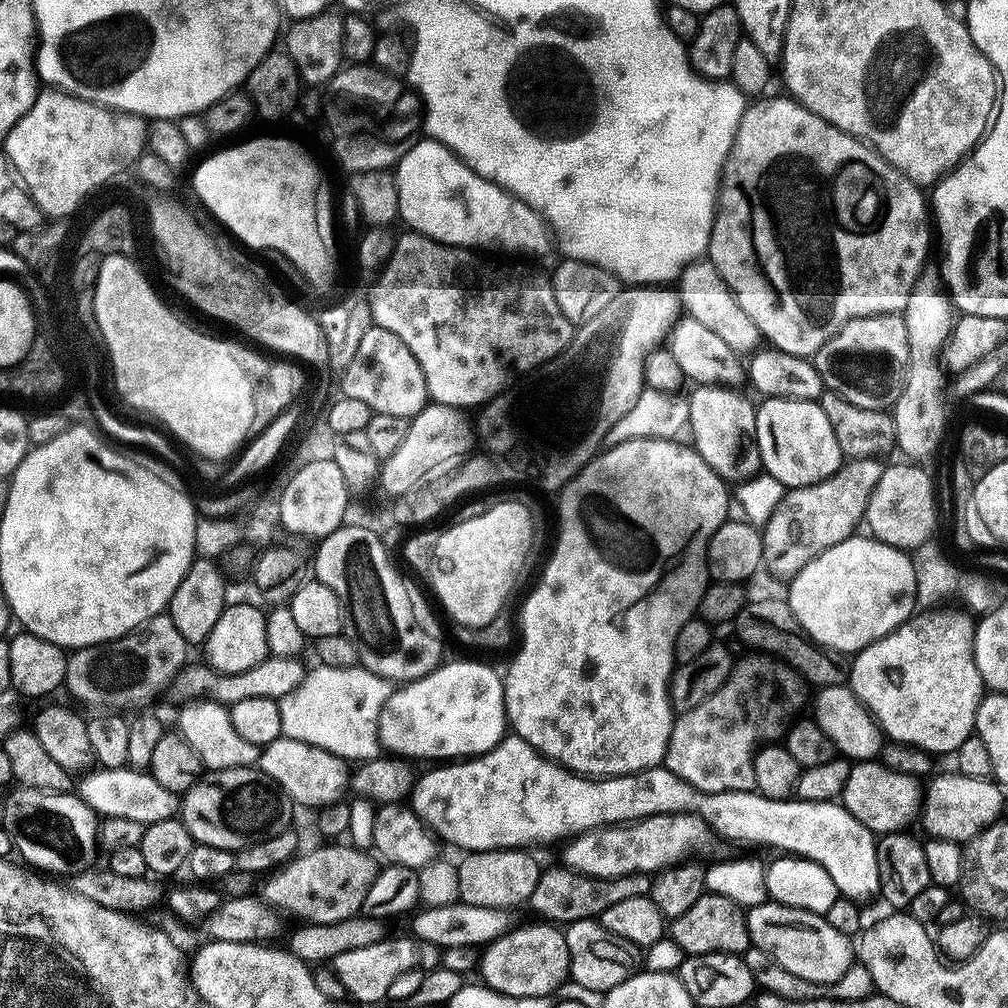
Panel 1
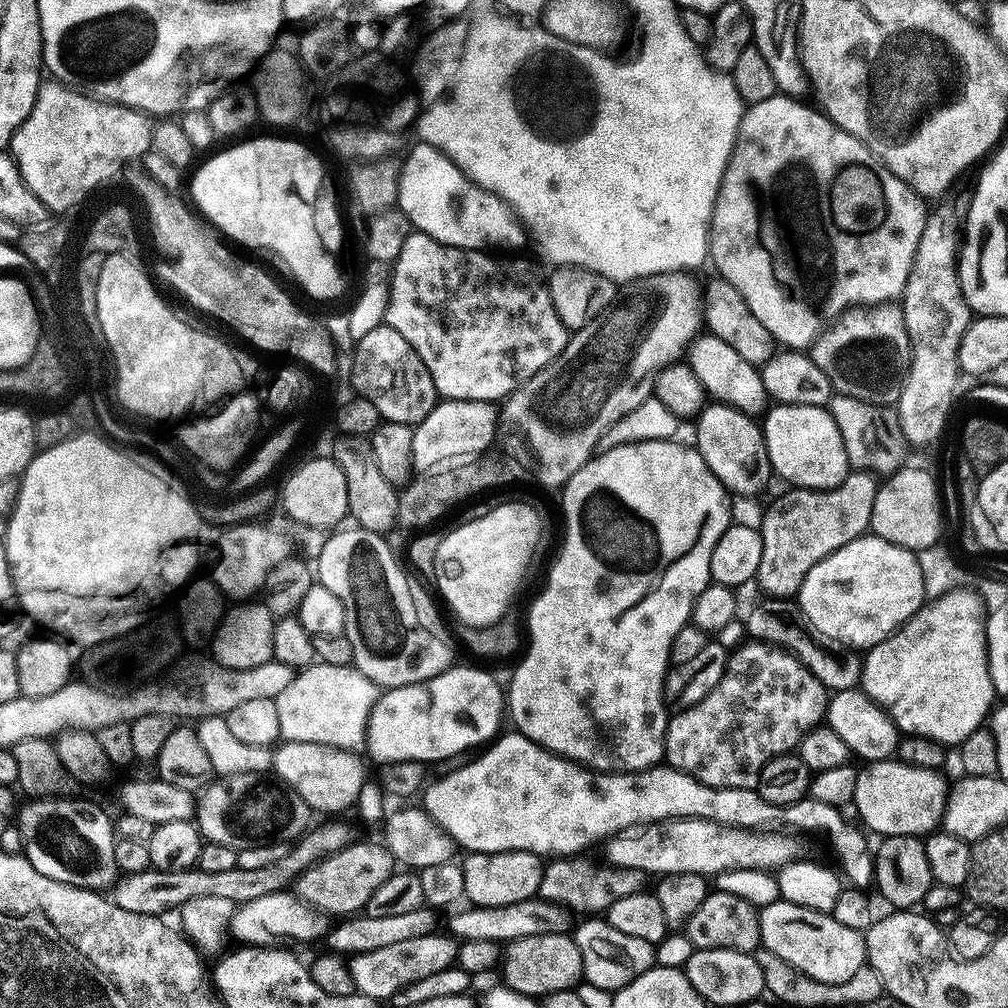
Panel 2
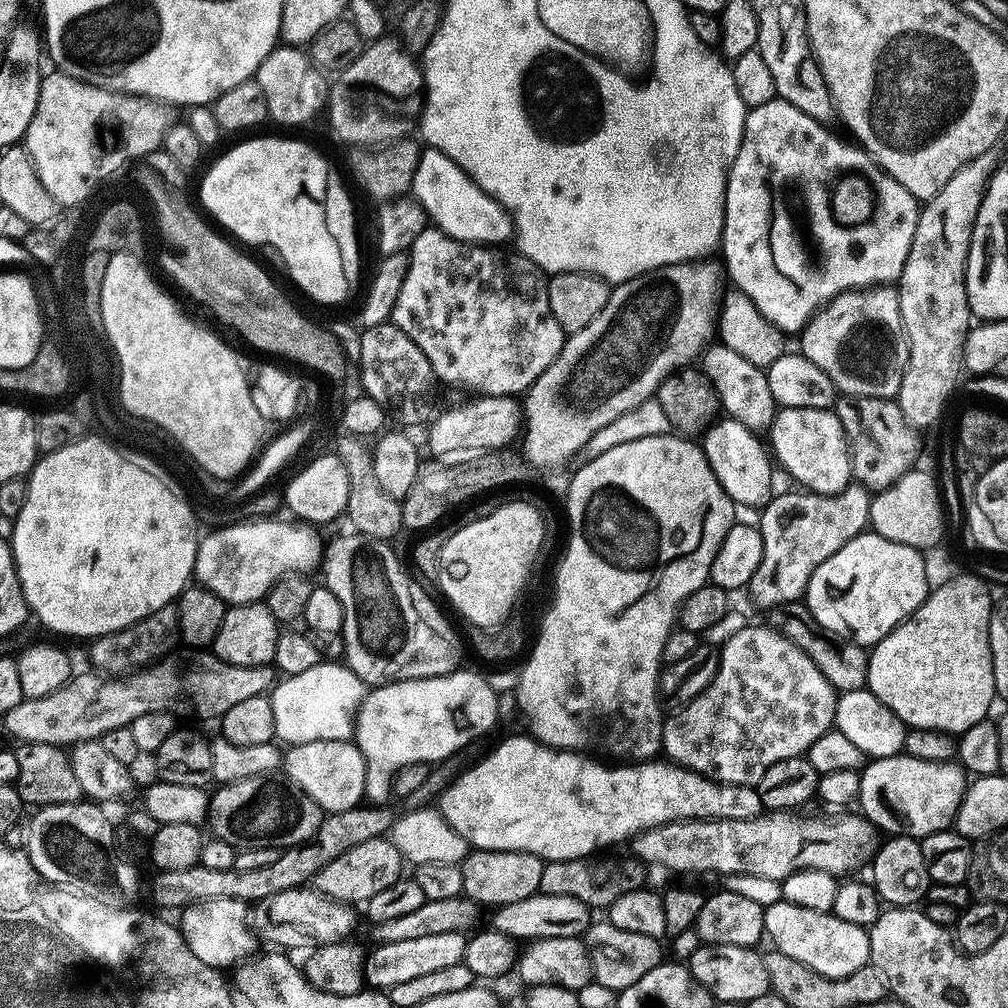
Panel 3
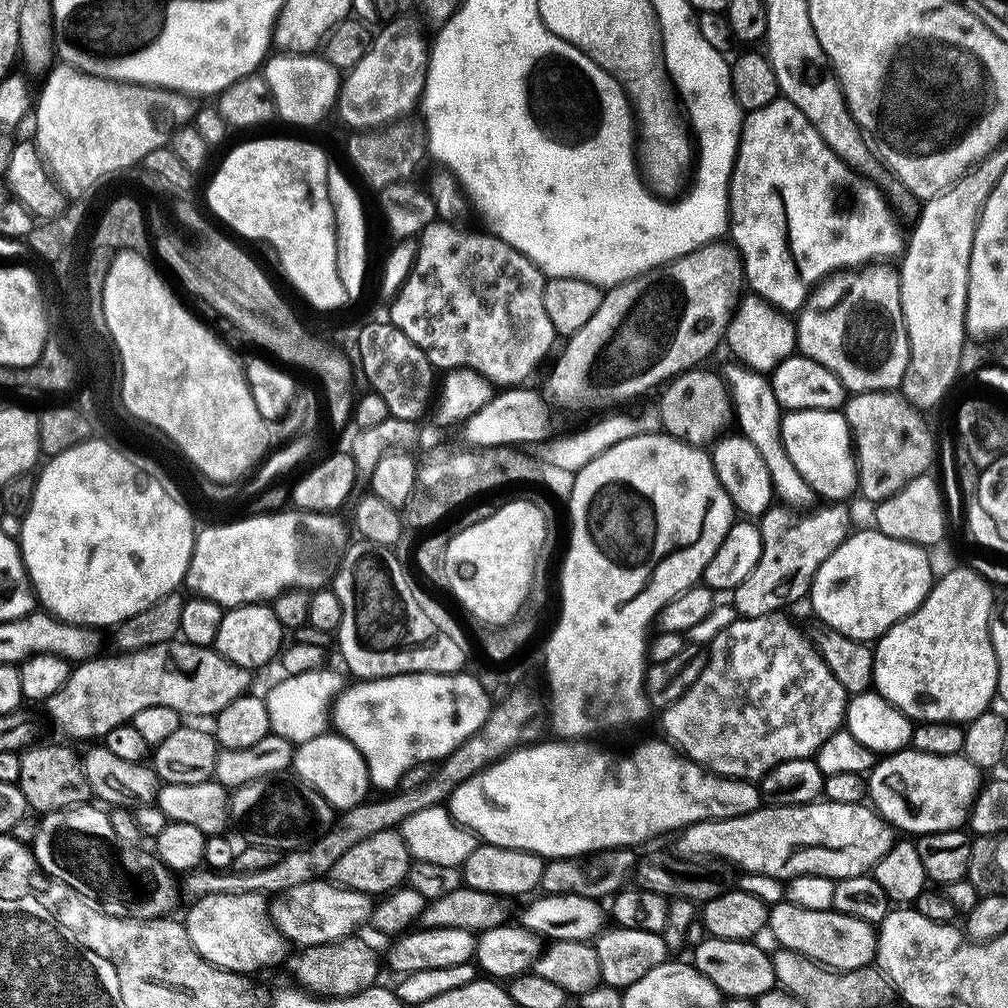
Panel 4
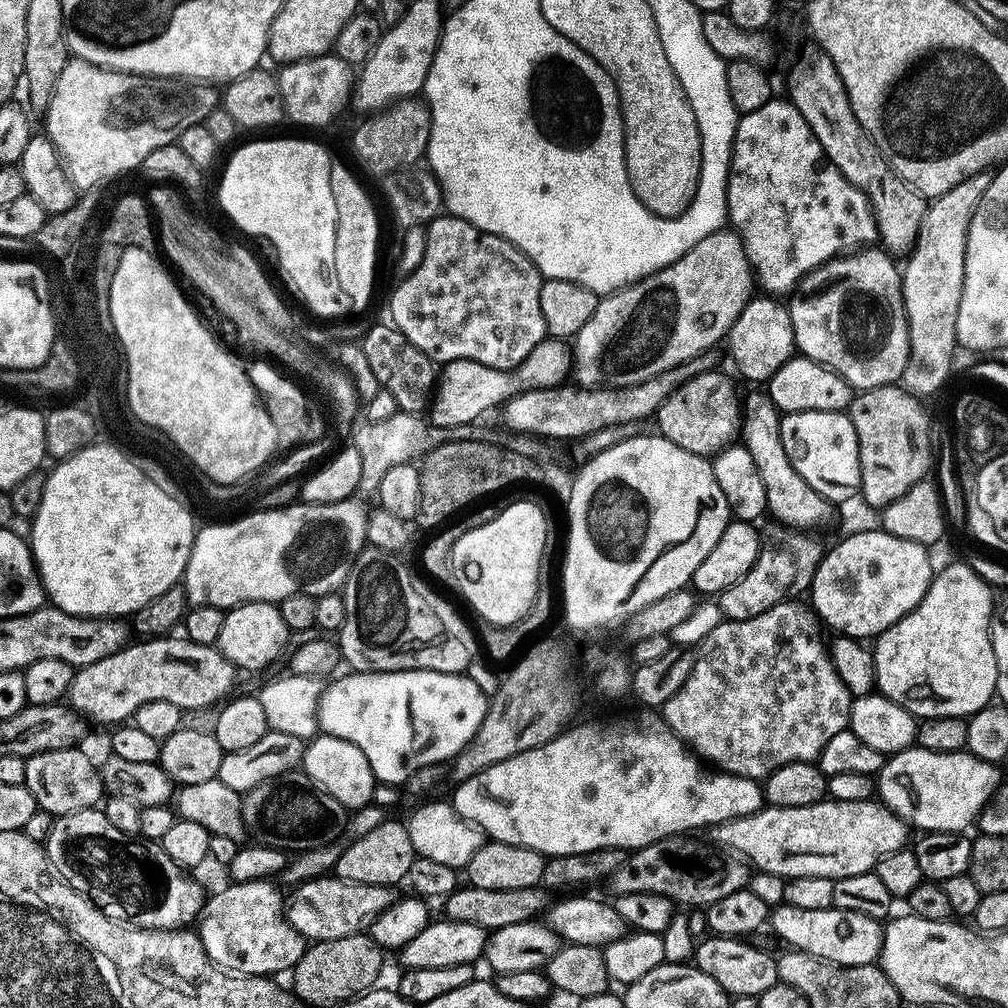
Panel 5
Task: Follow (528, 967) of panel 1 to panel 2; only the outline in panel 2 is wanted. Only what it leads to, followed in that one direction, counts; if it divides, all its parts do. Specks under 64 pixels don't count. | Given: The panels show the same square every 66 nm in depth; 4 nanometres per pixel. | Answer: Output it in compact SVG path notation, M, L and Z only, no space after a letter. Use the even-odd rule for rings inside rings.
M543 932L541 936L520 937L503 949L503 987L524 996L545 998L558 991L575 989L581 983L582 956L578 954L575 939L568 932Z

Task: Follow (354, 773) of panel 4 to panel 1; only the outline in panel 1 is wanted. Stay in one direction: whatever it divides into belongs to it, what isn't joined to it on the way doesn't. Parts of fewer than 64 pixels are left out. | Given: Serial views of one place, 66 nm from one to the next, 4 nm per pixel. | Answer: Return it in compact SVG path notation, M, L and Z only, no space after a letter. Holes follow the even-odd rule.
M281 738L263 745L259 771L269 776L289 801L319 810L339 801L350 782L350 768L340 757L313 744Z

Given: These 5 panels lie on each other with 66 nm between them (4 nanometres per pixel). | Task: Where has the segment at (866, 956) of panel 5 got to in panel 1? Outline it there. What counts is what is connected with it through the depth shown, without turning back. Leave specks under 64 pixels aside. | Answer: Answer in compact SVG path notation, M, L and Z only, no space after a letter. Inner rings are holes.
M765 902L747 909L748 933L752 939L751 947L760 948L771 956L778 966L790 970L790 974L798 974L798 978L806 978L811 984L833 984L846 974L846 970L854 963L854 944L847 936L843 936L834 926L830 926L827 915L819 912L807 912L791 908L785 904Z

